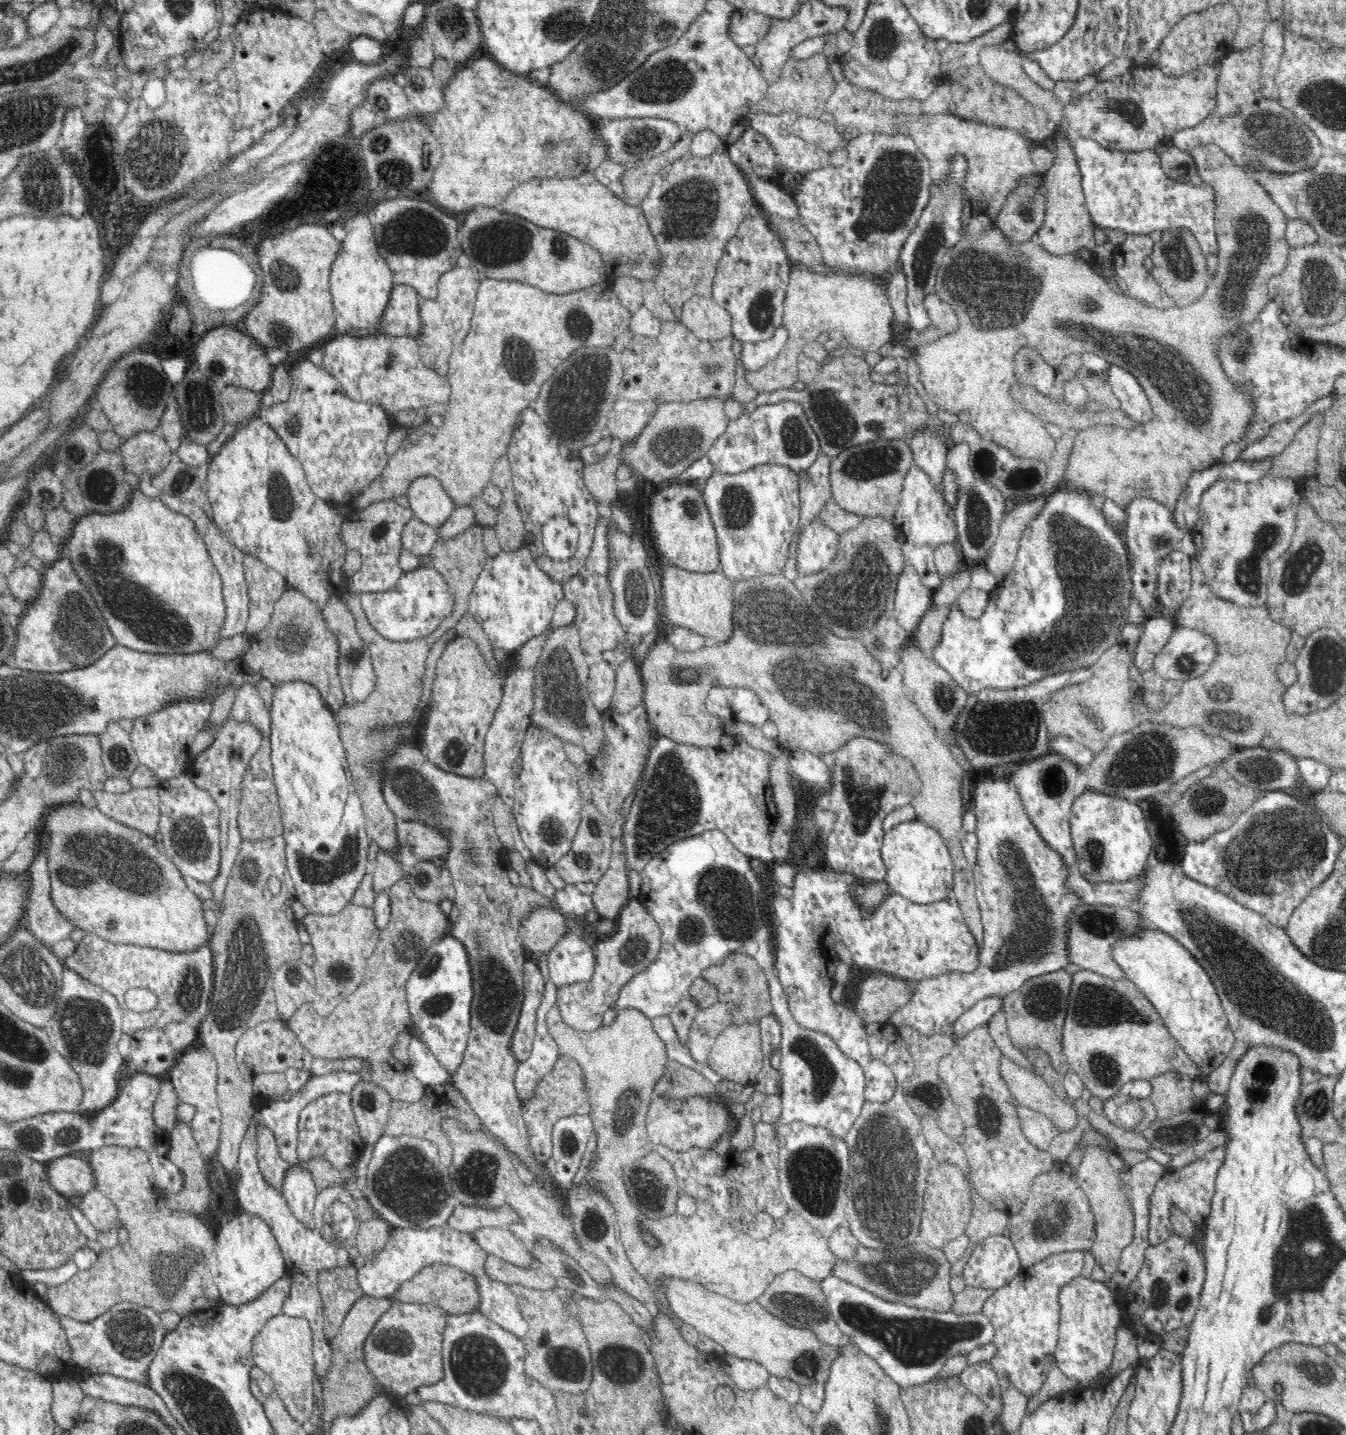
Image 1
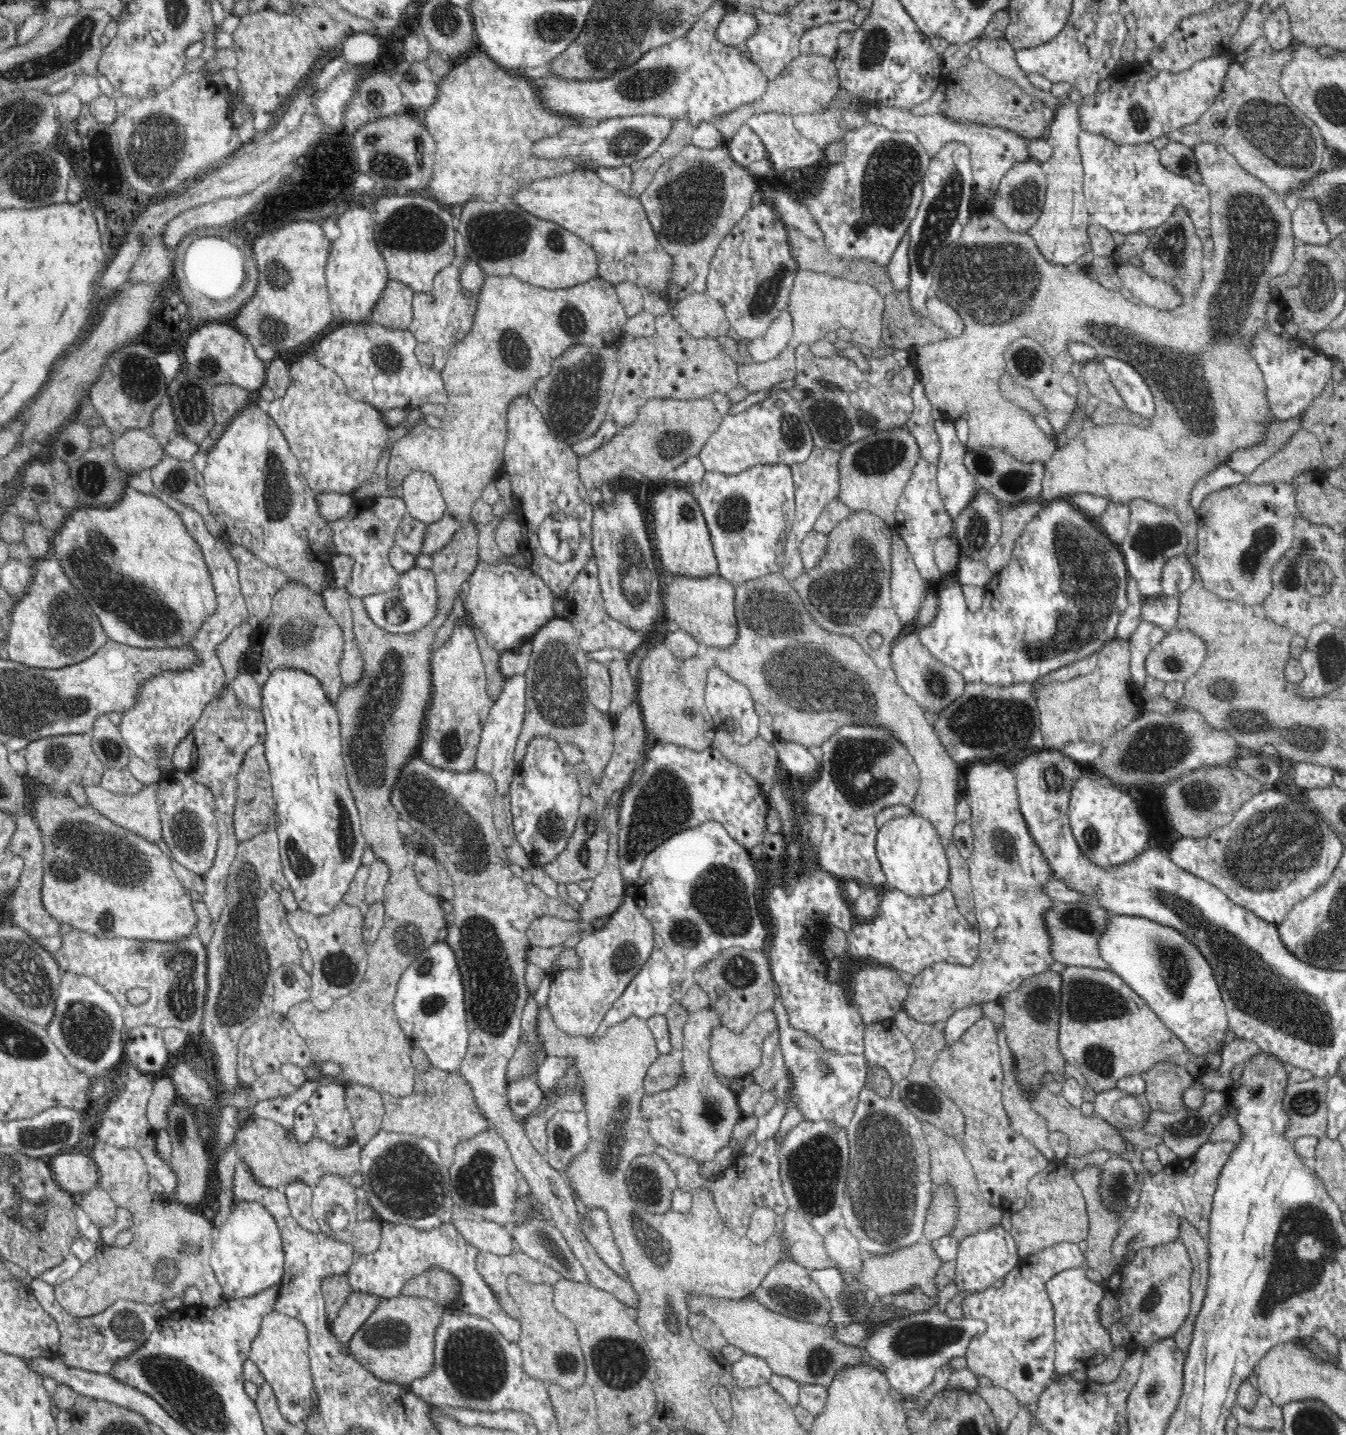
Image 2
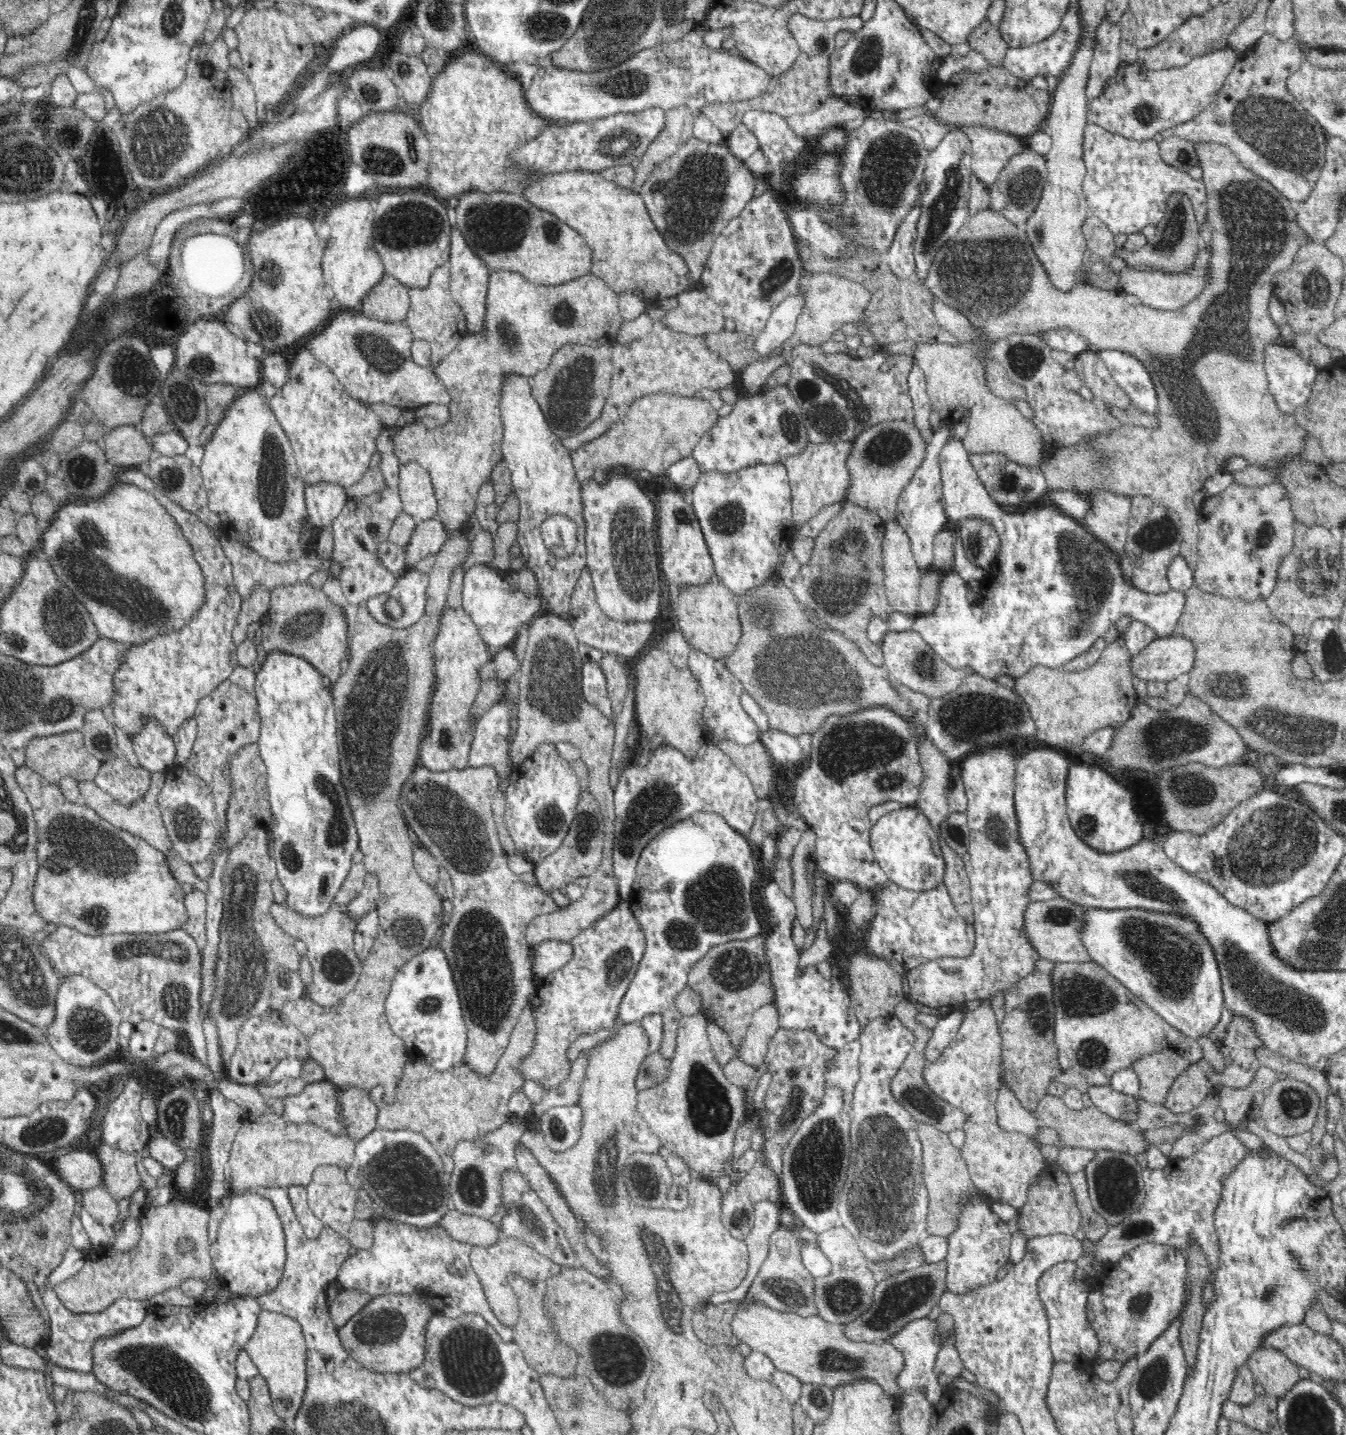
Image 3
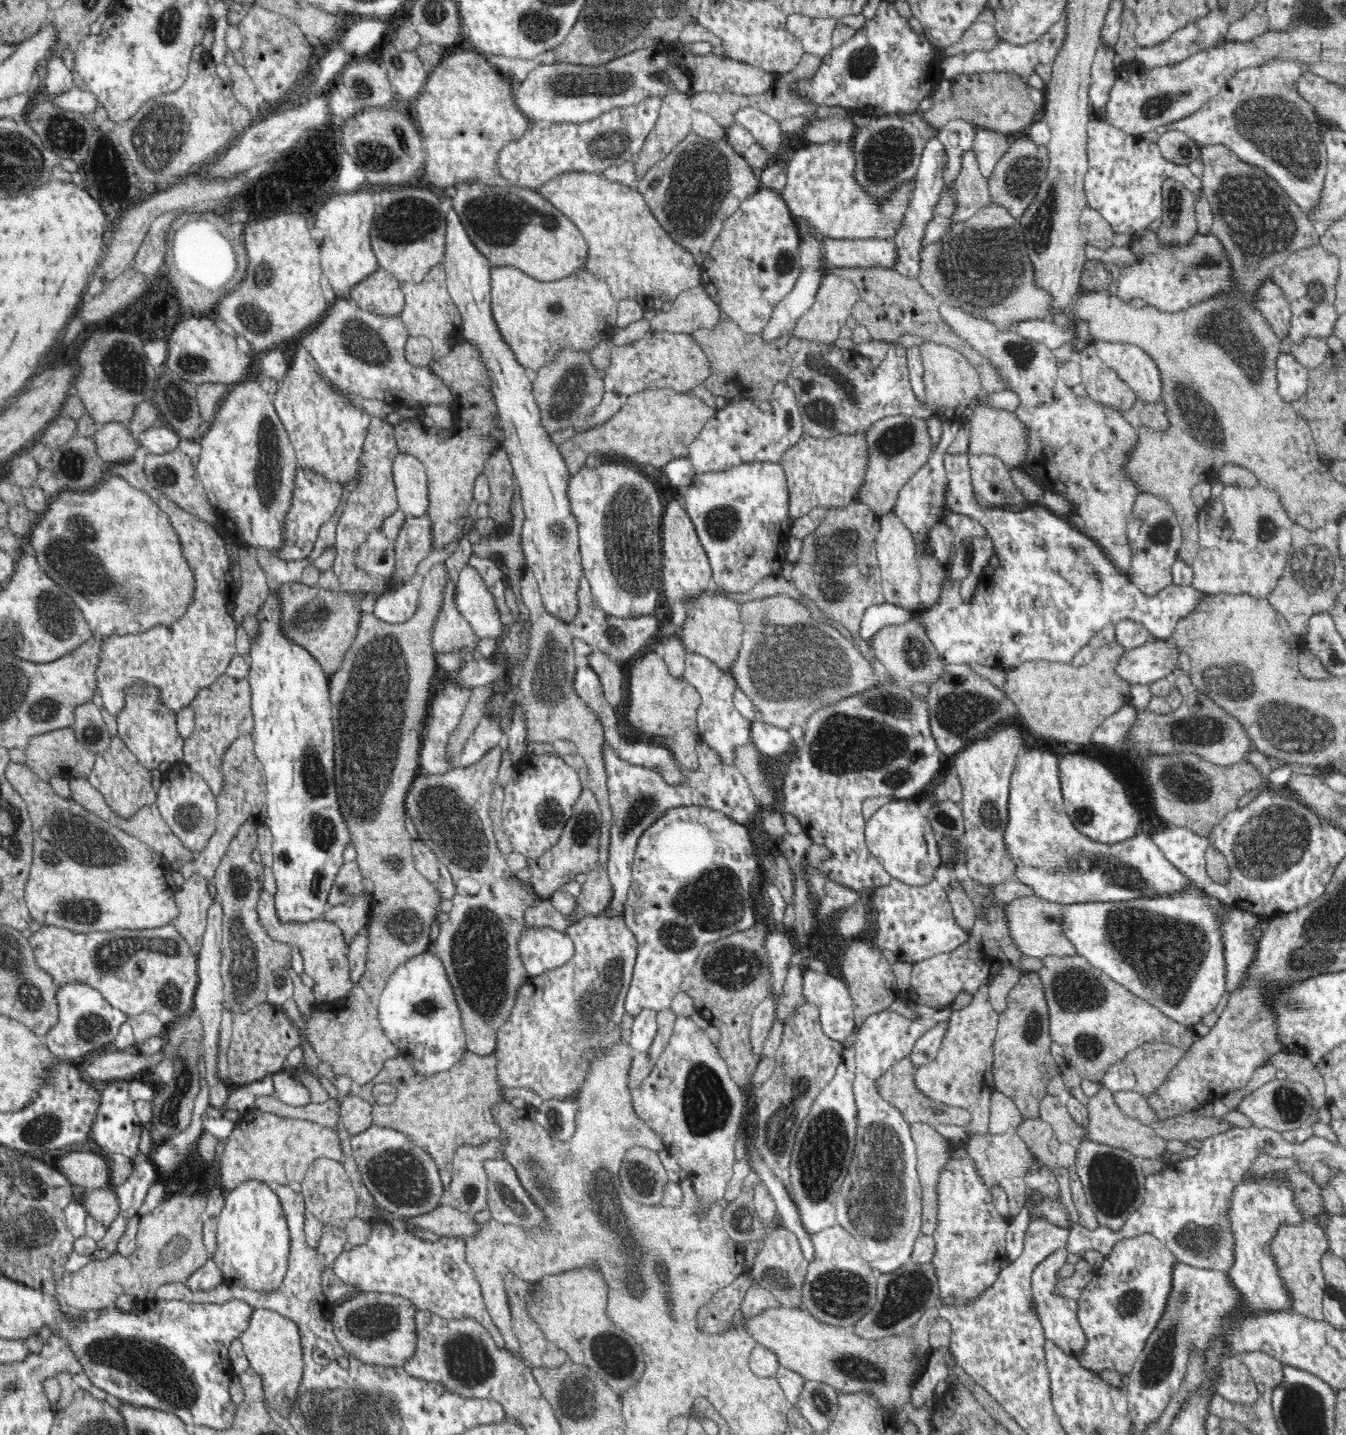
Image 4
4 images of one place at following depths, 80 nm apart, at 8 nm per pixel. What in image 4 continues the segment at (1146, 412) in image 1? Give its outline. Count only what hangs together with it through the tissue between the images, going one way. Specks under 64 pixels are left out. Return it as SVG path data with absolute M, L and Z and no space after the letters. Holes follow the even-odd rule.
M1093 340L1098 356L1144 403L1158 403L1162 383L1154 359L1134 344Z

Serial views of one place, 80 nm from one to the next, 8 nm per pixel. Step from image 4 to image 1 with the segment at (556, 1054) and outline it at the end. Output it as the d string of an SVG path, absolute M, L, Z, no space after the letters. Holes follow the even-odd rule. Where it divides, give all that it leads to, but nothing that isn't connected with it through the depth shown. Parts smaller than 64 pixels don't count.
M631 870L628 875L630 899L620 910L615 919L616 930L608 935L602 935L592 944L592 951L596 957L596 968L590 982L574 982L562 988L556 988L557 999L554 1004L560 1010L566 1024L581 1031L593 1031L601 1026L605 1013L610 1010L610 1004L619 997L621 988L633 976L650 966L652 960L660 952L660 925L650 915L644 903L638 899L641 892L642 875Z

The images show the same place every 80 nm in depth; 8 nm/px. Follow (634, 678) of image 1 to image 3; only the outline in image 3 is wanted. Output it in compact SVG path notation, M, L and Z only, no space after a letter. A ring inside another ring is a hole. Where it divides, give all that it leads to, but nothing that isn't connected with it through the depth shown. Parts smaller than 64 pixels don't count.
M610 653L598 663L606 675L606 688L612 708L619 714L628 696L628 669L622 663L622 658Z

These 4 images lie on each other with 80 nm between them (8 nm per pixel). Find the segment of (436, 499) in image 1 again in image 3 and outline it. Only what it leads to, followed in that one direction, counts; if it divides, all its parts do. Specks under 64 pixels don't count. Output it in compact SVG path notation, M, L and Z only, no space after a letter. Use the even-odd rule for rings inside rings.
M415 460L399 466L398 490L403 512L408 513L417 522L436 518L438 501L429 472Z

